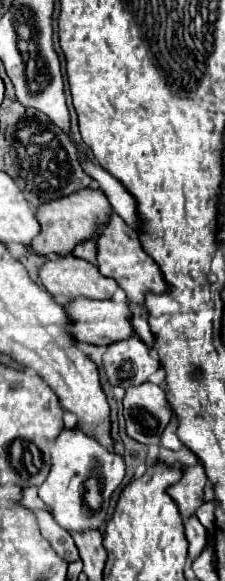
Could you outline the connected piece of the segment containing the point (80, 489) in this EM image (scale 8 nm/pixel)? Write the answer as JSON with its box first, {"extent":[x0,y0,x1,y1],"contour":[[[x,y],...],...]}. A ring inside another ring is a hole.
{"extent":[38,428,124,532],"contour":[[[64,428],[60,436],[48,444],[48,448],[52,454],[52,470],[44,480],[44,484],[40,486],[38,496],[50,508],[58,526],[64,528],[66,532],[98,530],[106,522],[110,496],[124,478],[124,460],[116,452],[102,448],[96,440],[88,438],[84,432],[70,428]],[[90,476],[96,476],[100,480],[102,504],[98,508],[90,508],[90,504],[86,504],[84,500],[84,490]]]}

